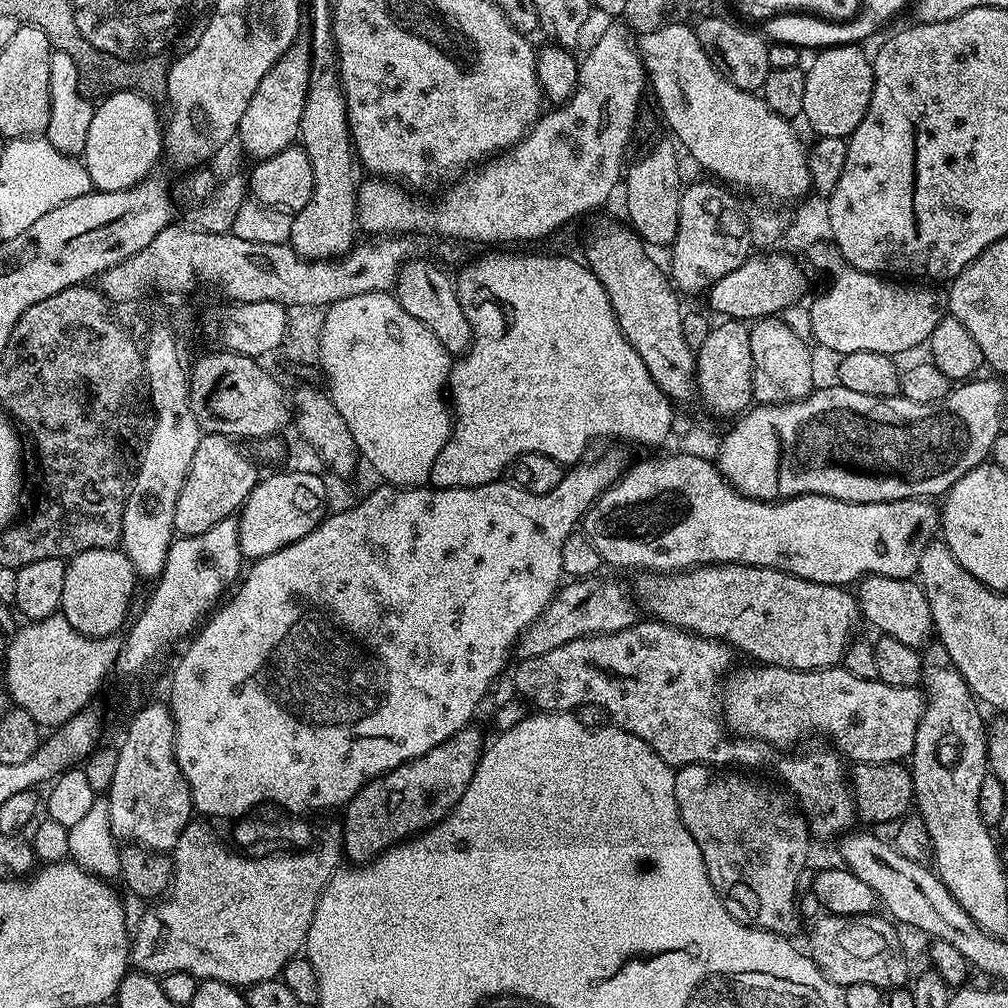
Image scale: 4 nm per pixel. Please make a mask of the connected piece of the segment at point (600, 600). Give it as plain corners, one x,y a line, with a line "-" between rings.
589,578
565,583
557,591
550,606
517,640
514,649
515,659
521,661
538,658
538,654
550,654
550,650
558,650
558,646
566,646
566,642
574,642
578,638
587,636
609,636
631,628
637,623
637,601
629,585
627,588
616,580
600,579

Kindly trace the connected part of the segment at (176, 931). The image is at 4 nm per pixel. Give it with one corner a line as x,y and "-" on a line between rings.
196,818
193,819
192,823
186,826
186,830
182,830
182,834
178,838
178,842
172,847
172,851
170,853
170,859
172,861
172,882
170,885
170,891
161,899
159,902
153,903
151,906
145,907
148,908
144,913
140,916
140,921
135,921
134,924
134,935
130,940
130,964
135,971
138,972
146,972
150,976
154,976
157,978
162,978
166,974
174,974
175,972
181,972
182,974
190,974
191,976
196,977
197,981
201,980
217,980
218,982
226,982
227,984
233,985
241,990
247,989
250,984
257,984
258,982
266,982
267,980
275,980
279,977
280,972
286,966
286,962
290,962
290,958
294,958
297,954
303,949
304,940
308,937
308,931
310,930
310,922
314,918
314,910
316,909
316,903
318,902
318,898
322,894
322,890
325,886
330,882
330,878
334,873
341,867
342,864
342,845
344,843
344,826
343,823
336,822
336,824
332,824
328,828
328,833
325,834
324,837
321,838
320,841
317,842
316,848
308,848
305,847
303,850
292,850
292,853
289,856
248,856
252,854
245,854
243,851
235,850
236,852
231,852
230,849
227,848
226,845
220,841
220,836
215,832
214,829
211,828
211,823
205,822
203,819

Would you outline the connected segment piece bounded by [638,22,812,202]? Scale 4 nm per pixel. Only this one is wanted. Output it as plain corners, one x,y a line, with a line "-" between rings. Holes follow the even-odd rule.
661,23
659,27
639,37
638,51
644,59
644,71
651,95
652,92
656,95
656,104
660,107
669,130
677,136
675,139
682,148
684,143
685,150
712,175
709,177
733,189
745,188
748,192
757,192
772,200
800,202
812,192
805,141
797,135
795,127
774,114
774,110
770,110
770,106
766,106
764,99
757,93
734,86
734,82
730,82
716,69
706,50
702,50
702,42
698,42
693,25
-
688,71
701,72
700,80
696,76
684,76
684,72

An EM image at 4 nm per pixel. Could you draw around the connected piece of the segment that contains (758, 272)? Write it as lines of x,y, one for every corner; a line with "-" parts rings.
775,253
770,256
749,255
738,270
730,270
726,278
718,278
706,293
709,306
721,312
721,317
755,322
766,316
780,316
791,304
798,303
808,288
808,280
791,255

